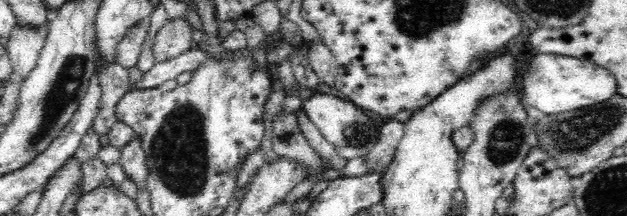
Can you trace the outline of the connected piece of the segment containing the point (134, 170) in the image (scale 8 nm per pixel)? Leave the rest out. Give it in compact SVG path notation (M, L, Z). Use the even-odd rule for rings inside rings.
M134 133L133 137L121 148L119 163L127 177L136 183L138 192L148 191L148 165L144 149L142 148L142 137Z

